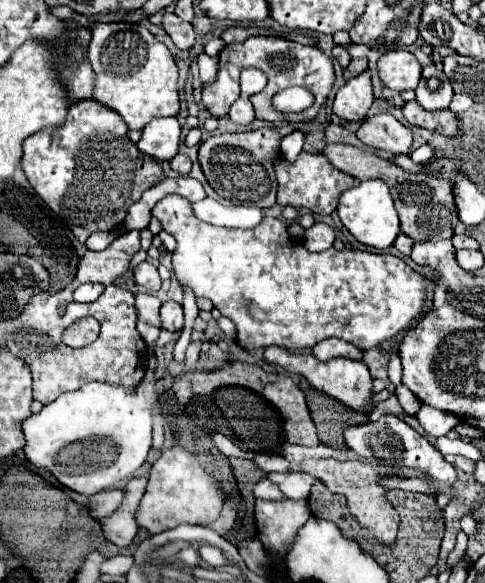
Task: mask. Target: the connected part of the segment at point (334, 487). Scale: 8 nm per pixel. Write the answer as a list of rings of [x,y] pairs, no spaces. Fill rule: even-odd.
[[[307,459],[301,463],[301,469],[307,475],[317,477],[329,491],[343,493],[349,499],[349,509],[353,517],[367,527],[377,539],[383,543],[393,543],[399,527],[399,513],[393,509],[393,505],[385,499],[387,487],[383,487],[379,481],[383,477],[389,477],[387,473],[377,471],[369,463],[363,461],[337,461],[337,459]]]

